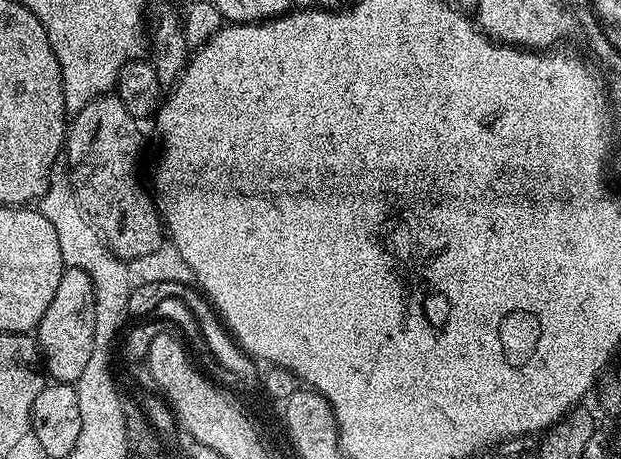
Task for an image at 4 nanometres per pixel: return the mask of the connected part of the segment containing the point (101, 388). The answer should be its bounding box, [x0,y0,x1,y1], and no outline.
[39,180,131,421]

